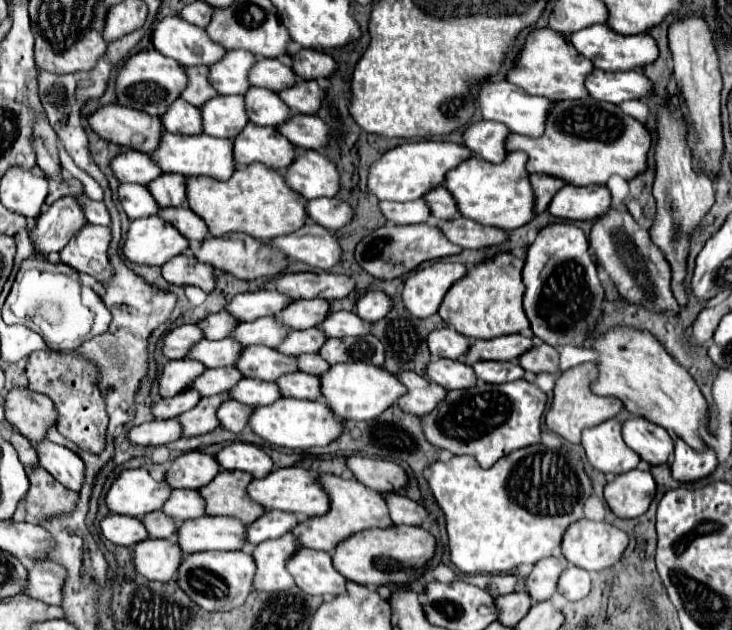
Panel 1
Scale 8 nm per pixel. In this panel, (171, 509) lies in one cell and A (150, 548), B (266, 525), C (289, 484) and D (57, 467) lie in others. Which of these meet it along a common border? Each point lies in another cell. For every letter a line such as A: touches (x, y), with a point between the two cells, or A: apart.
A: apart
B: apart
C: apart
D: apart

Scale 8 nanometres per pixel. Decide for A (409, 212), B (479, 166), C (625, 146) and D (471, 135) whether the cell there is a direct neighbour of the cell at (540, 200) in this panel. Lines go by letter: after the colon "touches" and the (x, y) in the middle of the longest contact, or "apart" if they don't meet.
A: apart
B: touches (533, 195)
C: touches (549, 175)
D: apart

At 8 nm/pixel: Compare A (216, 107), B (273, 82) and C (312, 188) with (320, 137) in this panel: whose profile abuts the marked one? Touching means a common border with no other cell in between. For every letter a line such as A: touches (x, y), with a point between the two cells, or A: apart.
A: apart
B: apart
C: touches (308, 149)

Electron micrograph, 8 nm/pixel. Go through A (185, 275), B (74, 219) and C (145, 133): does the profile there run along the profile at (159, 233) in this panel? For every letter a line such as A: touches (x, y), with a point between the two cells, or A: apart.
A: touches (175, 255)
B: apart
C: apart

